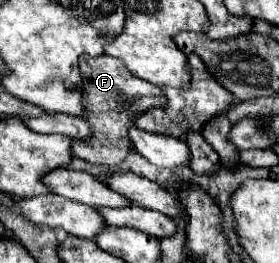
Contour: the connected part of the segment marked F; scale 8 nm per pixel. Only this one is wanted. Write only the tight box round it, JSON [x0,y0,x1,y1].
[72,55,164,167]

